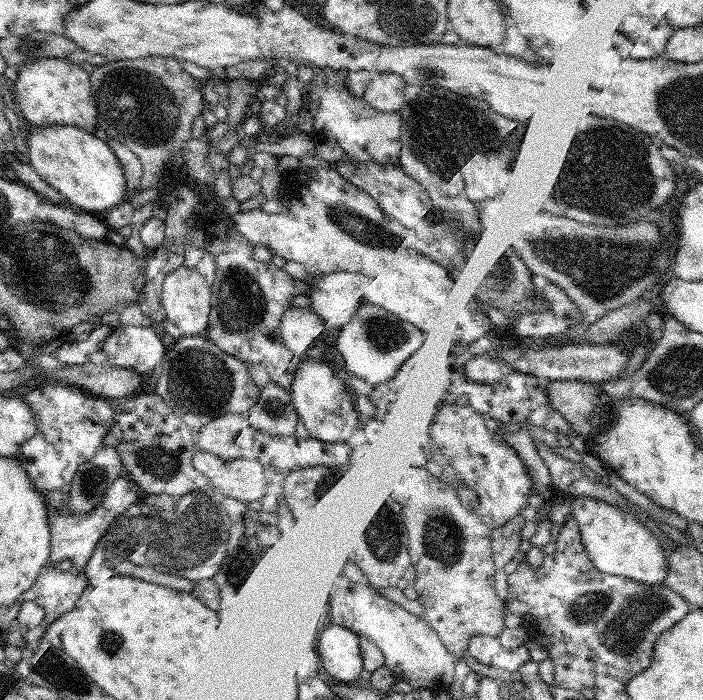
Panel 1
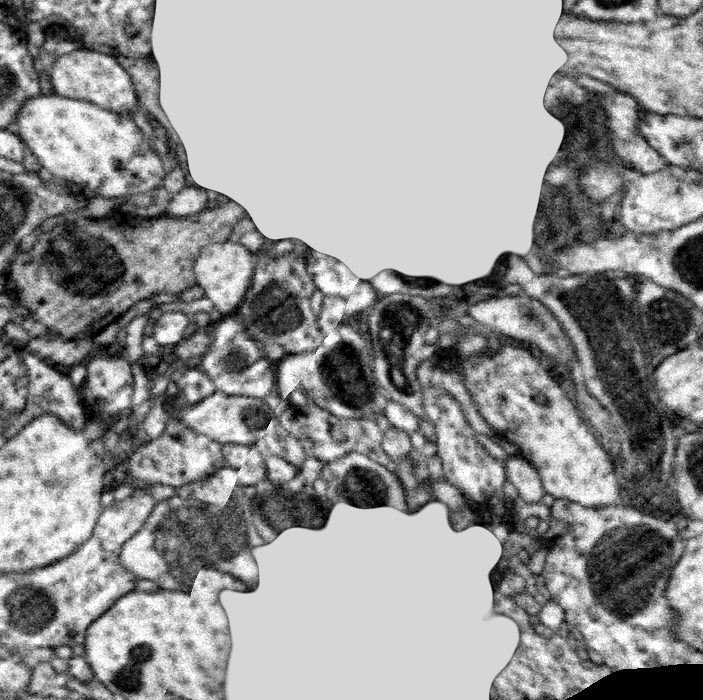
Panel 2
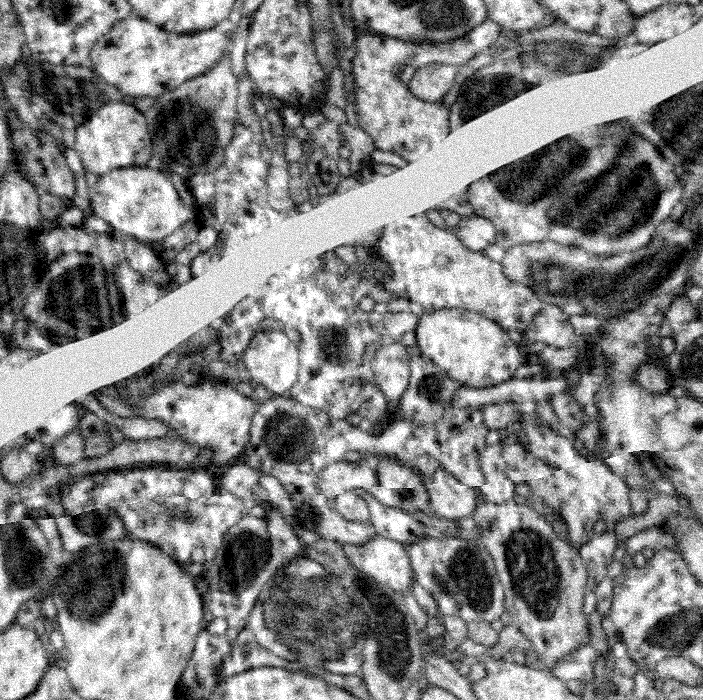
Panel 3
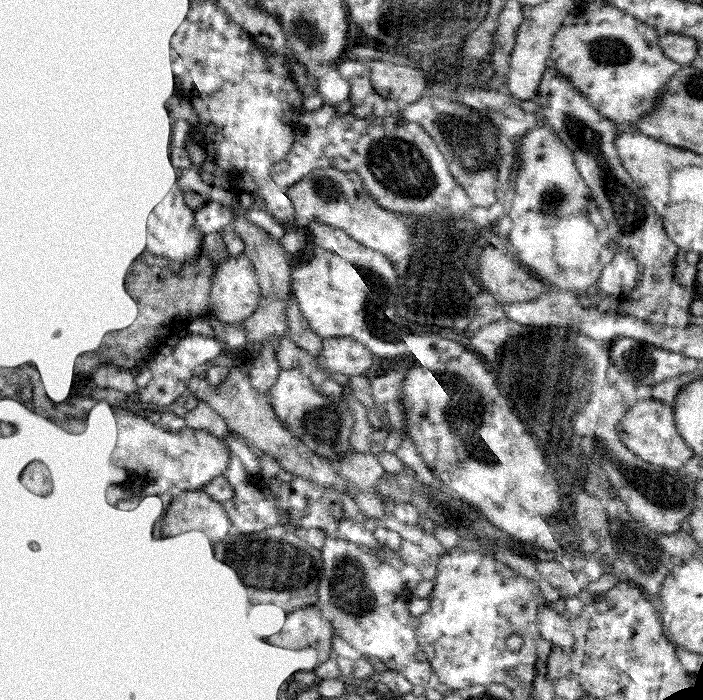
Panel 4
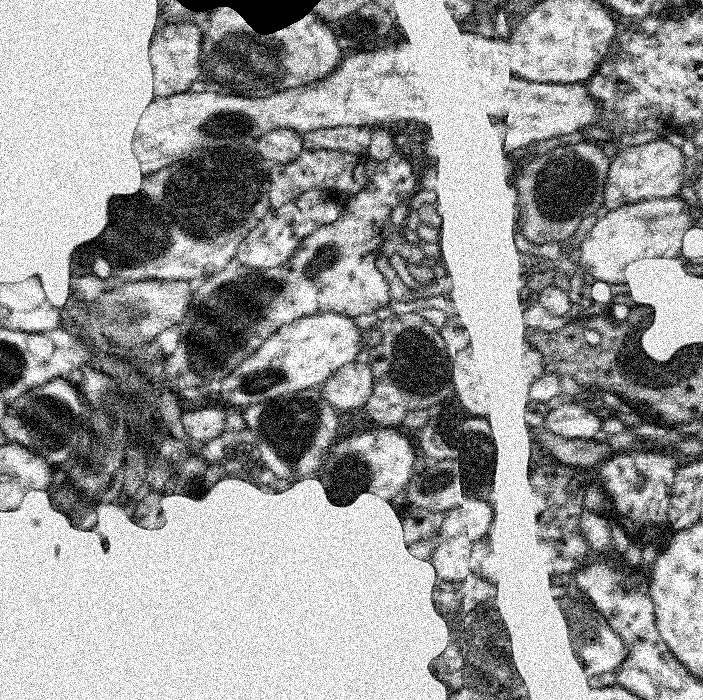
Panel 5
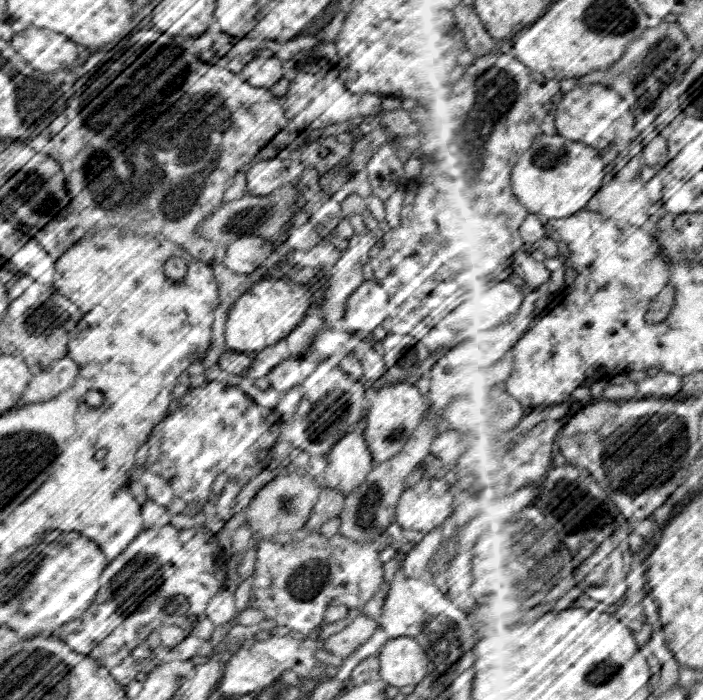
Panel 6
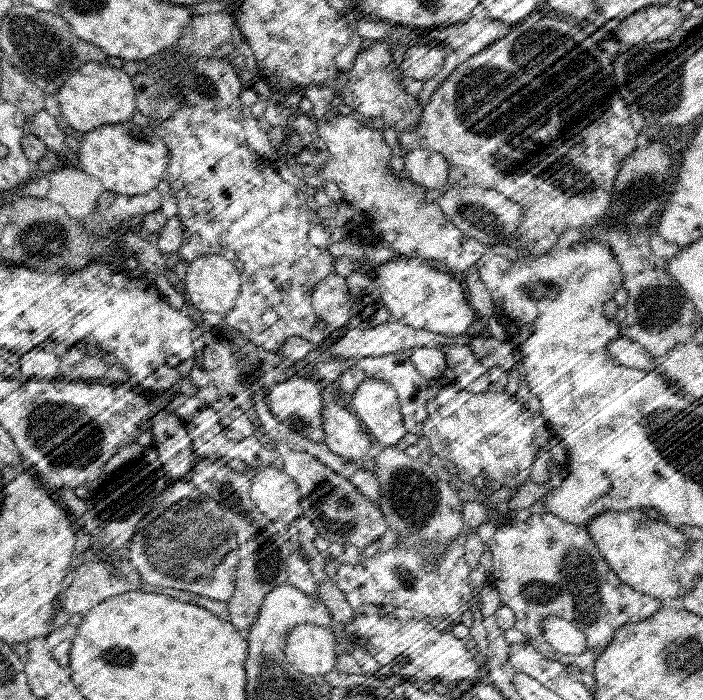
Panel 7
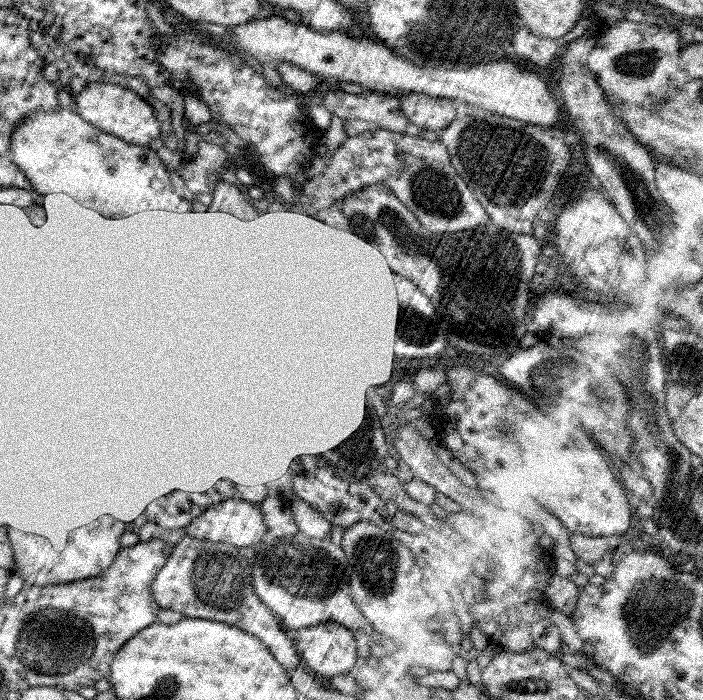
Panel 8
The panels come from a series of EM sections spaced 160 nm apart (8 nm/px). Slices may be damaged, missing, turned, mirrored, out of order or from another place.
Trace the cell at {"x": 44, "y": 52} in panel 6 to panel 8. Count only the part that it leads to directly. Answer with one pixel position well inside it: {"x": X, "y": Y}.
{"x": 699, "y": 61}

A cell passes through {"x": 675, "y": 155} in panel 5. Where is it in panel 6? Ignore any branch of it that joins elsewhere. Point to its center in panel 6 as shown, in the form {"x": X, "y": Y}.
{"x": 594, "y": 115}

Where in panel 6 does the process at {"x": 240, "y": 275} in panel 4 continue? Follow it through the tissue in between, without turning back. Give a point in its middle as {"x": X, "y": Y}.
{"x": 490, "y": 303}

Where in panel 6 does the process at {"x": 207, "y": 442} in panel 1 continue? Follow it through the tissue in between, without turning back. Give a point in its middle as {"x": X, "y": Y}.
{"x": 397, "y": 408}

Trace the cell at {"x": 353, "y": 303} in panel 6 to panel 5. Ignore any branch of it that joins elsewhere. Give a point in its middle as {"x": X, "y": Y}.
{"x": 348, "y": 388}

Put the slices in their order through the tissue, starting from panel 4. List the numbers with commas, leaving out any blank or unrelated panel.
4, 8, 2, 5, 1, 3, 7, 6

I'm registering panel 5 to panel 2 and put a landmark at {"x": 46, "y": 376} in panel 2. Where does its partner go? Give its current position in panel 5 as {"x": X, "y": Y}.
{"x": 697, "y": 467}

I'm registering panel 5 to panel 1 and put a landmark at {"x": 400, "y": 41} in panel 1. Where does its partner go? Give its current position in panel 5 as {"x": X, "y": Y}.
{"x": 257, "y": 92}

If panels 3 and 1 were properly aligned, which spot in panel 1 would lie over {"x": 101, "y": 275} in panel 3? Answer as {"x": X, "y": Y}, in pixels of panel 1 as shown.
{"x": 53, "y": 242}

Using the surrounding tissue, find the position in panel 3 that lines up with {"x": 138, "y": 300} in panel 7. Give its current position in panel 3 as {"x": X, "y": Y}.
{"x": 197, "y": 385}

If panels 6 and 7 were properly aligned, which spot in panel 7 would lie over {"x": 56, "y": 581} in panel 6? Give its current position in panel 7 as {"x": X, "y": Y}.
{"x": 655, "y": 560}

